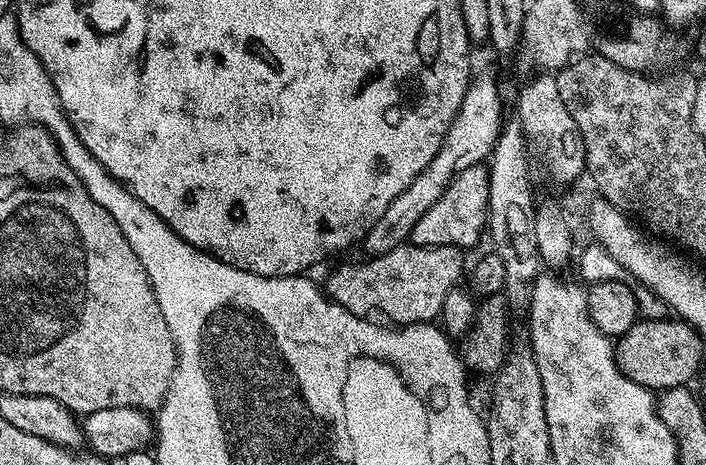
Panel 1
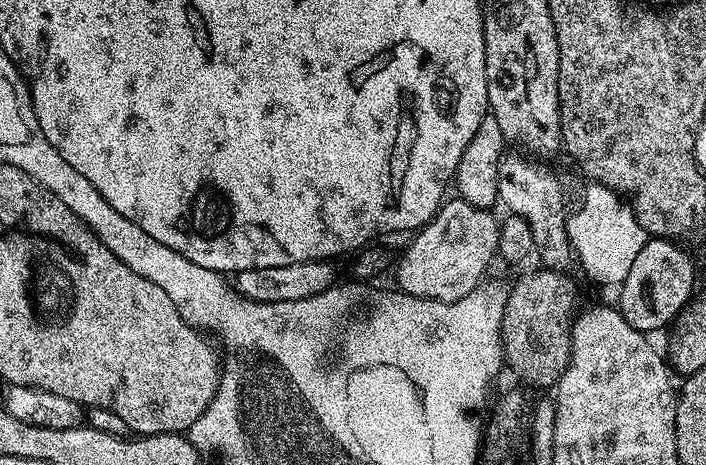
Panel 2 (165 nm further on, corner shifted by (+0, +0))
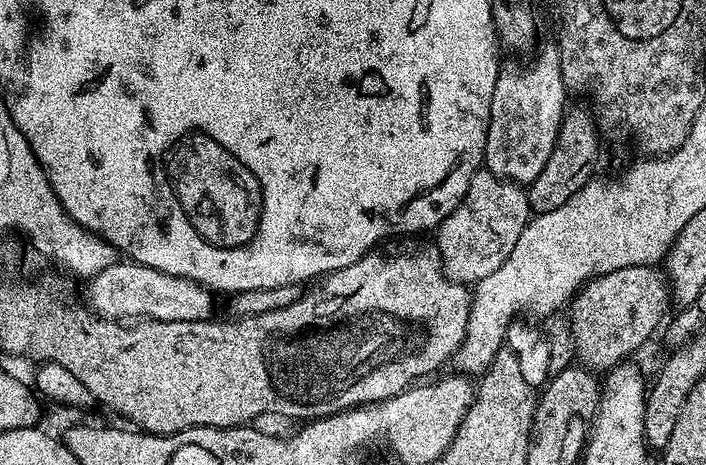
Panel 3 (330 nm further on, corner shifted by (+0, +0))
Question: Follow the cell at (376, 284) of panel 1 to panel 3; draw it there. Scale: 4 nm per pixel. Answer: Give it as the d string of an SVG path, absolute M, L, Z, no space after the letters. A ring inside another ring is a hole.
M481 170L470 178L470 186L466 186L466 194L462 202L448 217L440 223L440 227L435 229L434 243L440 251L440 261L444 267L444 273L451 280L461 282L466 286L475 285L476 281L486 278L486 274L494 274L506 258L510 258L510 250L514 250L514 242L518 242L518 237L522 230L528 225L530 219L530 209L528 206L527 191L521 185L513 184L510 180L499 180L493 172Z

